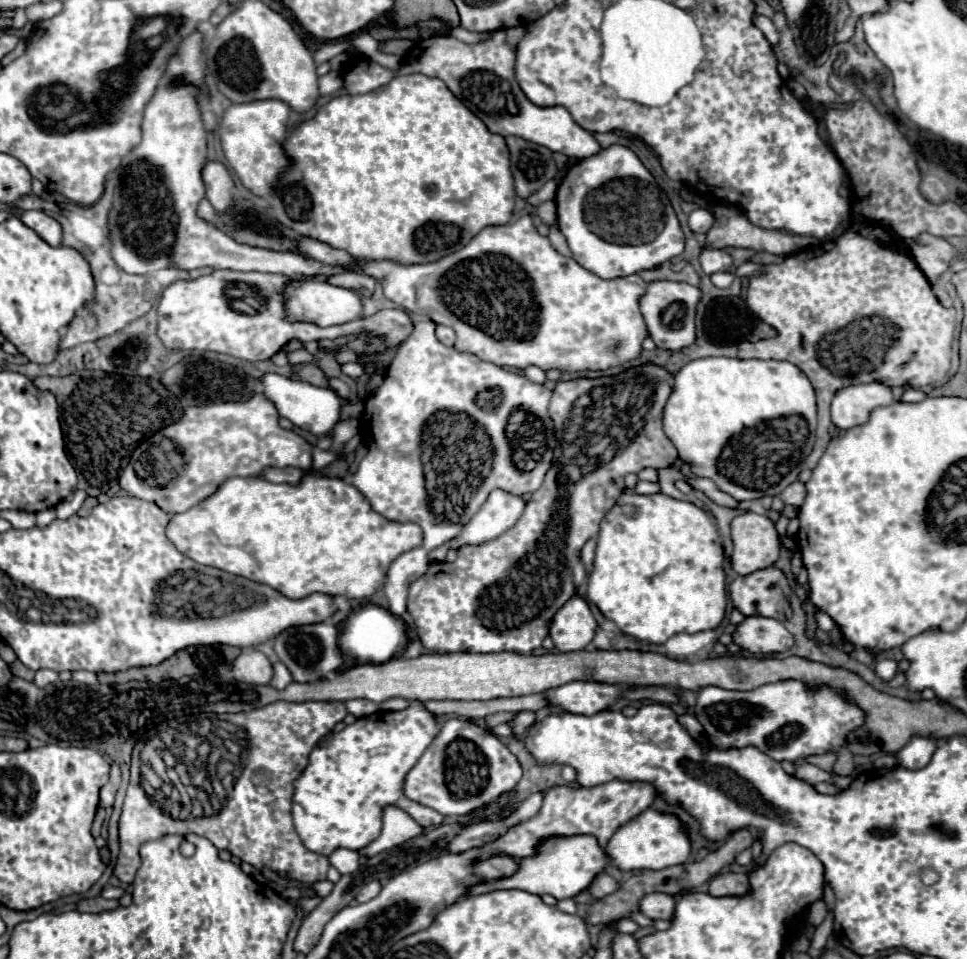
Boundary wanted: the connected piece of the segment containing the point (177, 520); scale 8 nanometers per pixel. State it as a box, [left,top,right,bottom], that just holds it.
[167,474,421,598]

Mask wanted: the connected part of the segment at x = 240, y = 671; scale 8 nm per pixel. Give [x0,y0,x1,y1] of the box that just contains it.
[233,648,273,684]

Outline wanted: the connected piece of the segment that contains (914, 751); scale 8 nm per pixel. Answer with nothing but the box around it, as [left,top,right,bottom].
[897,736,937,770]

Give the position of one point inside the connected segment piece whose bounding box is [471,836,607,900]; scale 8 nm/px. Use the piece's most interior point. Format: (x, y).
(564, 866)

